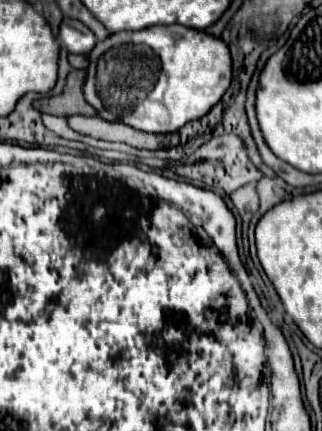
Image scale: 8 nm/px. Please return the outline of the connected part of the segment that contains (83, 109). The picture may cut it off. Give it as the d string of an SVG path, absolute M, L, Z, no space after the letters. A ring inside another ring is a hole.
M73 69L67 79L67 87L59 97L49 97L47 101L43 99L41 111L51 113L51 115L97 115L97 111L85 101L83 97L83 83L85 83L85 71L83 69Z

